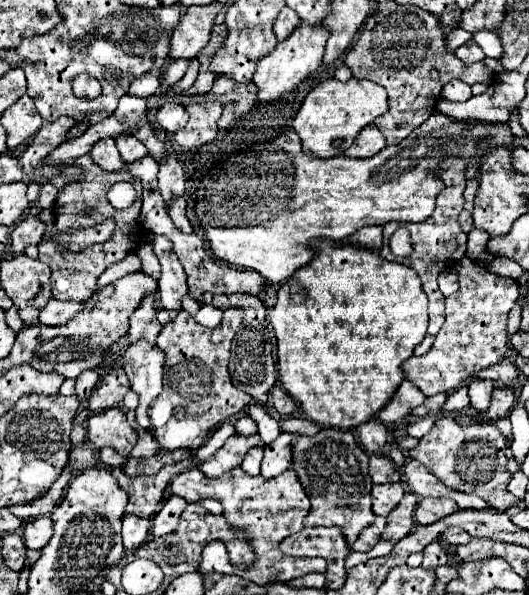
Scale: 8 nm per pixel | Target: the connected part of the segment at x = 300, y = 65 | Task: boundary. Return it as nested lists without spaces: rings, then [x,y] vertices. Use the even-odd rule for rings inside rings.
[[[304,20],[298,24],[298,28],[284,40],[278,42],[276,48],[260,60],[258,70],[254,74],[254,82],[258,86],[258,100],[266,102],[266,100],[276,100],[282,94],[292,92],[304,78],[308,78],[312,72],[316,72],[316,68],[322,64],[322,56],[324,56],[324,46],[328,40],[330,32],[328,28],[324,28],[322,24],[304,24]]]

